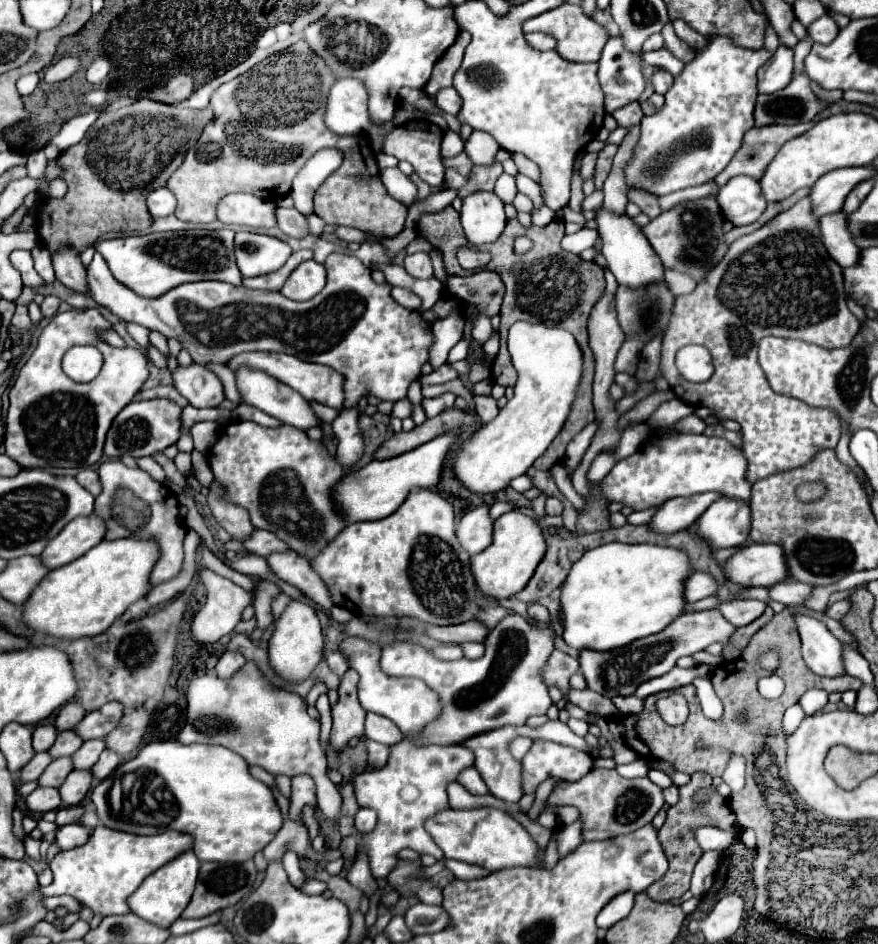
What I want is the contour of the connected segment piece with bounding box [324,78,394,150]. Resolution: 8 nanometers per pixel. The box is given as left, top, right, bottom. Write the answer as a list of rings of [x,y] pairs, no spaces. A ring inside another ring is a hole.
[[[354,78],[338,80],[328,94],[324,124],[328,126],[328,130],[340,136],[366,134],[372,142],[372,148],[382,150],[382,142],[388,130],[394,128],[394,122],[382,124],[372,122],[366,106],[366,97],[368,97],[366,89],[359,80]]]

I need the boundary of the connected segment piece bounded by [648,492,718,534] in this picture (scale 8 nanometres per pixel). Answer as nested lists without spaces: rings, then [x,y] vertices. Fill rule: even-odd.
[[[716,492],[696,494],[692,498],[672,498],[656,510],[648,528],[656,534],[672,534],[686,530],[716,498],[718,498]]]

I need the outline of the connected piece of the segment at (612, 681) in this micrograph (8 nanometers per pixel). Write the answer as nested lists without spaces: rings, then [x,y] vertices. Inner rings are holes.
[[[702,610],[702,612],[688,612],[680,614],[672,626],[666,626],[660,634],[652,634],[648,638],[640,638],[620,650],[612,652],[594,652],[594,650],[582,650],[580,652],[580,670],[586,676],[588,688],[606,696],[630,696],[634,694],[636,686],[640,682],[646,682],[648,678],[662,676],[670,672],[680,656],[692,656],[698,650],[704,650],[706,646],[720,642],[730,644],[732,634],[736,632],[736,626],[732,626],[724,616],[714,610]]]

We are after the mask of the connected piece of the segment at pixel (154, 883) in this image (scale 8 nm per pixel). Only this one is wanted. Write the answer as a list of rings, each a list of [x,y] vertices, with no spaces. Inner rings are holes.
[[[192,850],[182,852],[180,856],[176,856],[172,862],[158,868],[156,872],[152,872],[142,882],[142,886],[128,898],[130,910],[136,916],[140,916],[140,918],[144,918],[160,928],[168,928],[176,918],[180,918],[182,910],[188,906],[192,892],[194,892],[196,878],[198,878],[198,868],[200,868],[200,862],[198,862],[196,854]]]

